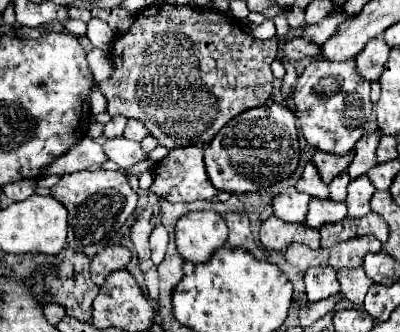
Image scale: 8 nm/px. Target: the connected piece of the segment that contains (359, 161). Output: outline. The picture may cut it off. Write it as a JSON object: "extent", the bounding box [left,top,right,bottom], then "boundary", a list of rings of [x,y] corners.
{"extent":[348,130,382,178],"boundary":[[[374,130],[374,132],[364,134],[364,136],[356,142],[354,160],[352,160],[352,164],[348,166],[350,178],[358,178],[358,176],[366,174],[372,166],[378,164],[378,162],[376,162],[376,146],[378,146],[380,136],[382,136],[382,132],[380,132],[380,130]]]}

